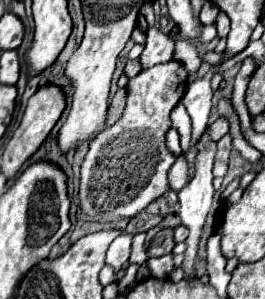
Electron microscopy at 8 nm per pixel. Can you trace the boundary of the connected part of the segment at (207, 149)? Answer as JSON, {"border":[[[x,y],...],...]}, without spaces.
{"border":[[[203,133],[201,143],[199,143],[199,157],[197,157],[197,167],[195,167],[195,177],[193,177],[193,181],[189,185],[185,185],[179,191],[179,205],[181,205],[179,215],[181,215],[181,223],[189,229],[189,237],[185,241],[185,245],[187,245],[187,249],[185,249],[185,261],[183,261],[183,273],[185,273],[185,279],[189,283],[195,279],[195,261],[197,261],[197,251],[199,251],[199,239],[201,239],[201,233],[203,233],[203,227],[205,227],[205,221],[207,221],[207,215],[211,211],[213,197],[215,197],[213,175],[211,175],[213,161],[215,161],[215,141],[211,141],[211,137],[207,133]]]}

